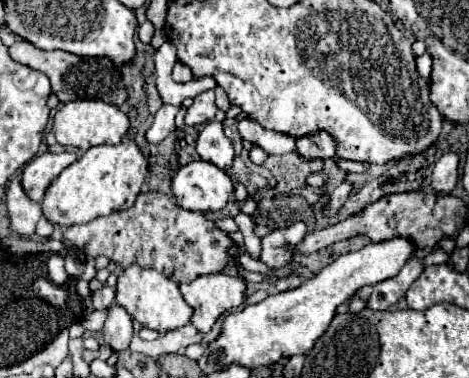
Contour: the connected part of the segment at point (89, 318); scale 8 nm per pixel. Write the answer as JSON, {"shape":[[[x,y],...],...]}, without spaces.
{"shape":[[[95,310],[93,313],[86,315],[81,321],[83,329],[93,331],[93,333],[95,333],[95,331],[101,331],[101,329],[103,329],[103,323],[105,323],[107,314],[108,311]]]}

